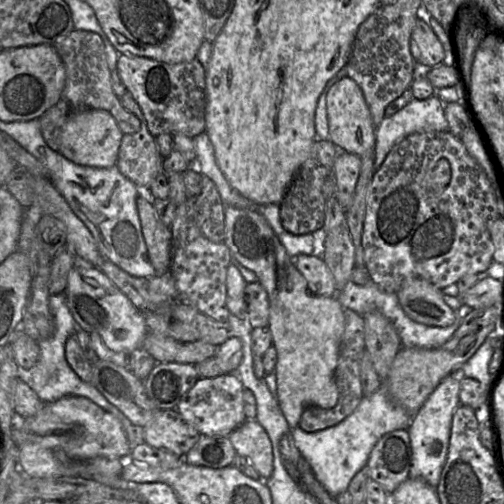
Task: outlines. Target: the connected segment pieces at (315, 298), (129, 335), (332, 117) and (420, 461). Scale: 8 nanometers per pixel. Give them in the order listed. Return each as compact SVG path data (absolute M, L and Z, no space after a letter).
M226 206L224 211L224 243L234 258L256 274L258 282L268 294L269 328L272 334L272 345L277 350L277 363L273 371L276 374L277 383L276 399L290 429L294 429L299 425L305 408L309 406L332 408L338 401L335 370L345 329L344 308L336 297L319 296L309 291L307 281L293 264L292 257L287 254L263 215L257 211L232 206Z
M73 267L68 274L64 293L78 328L89 334L98 333L106 346L115 352L132 353L141 349L149 332L142 312L99 268Z
M348 76L343 77L329 89L326 96L329 139L340 151L363 156L374 152L375 130L370 110L358 84Z
M460 369L445 377L413 416L408 433L411 441L411 478L421 478L429 485L437 487L444 467L451 435L452 417L460 403L460 381L464 378Z

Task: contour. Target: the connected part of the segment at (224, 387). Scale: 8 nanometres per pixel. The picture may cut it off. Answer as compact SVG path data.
M236 373L199 378L176 406L181 417L201 435L229 436L247 418L243 404L244 386Z

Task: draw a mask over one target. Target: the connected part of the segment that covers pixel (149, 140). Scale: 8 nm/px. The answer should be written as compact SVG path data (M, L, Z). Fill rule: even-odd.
M128 91L120 98L122 106L140 121L140 129L132 134L124 134L121 140L116 166L132 181L140 191L149 191L150 186L162 172L159 149L148 128L143 113Z

